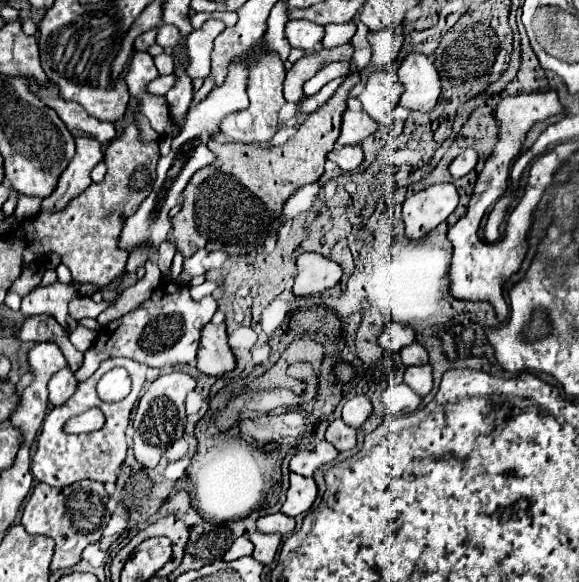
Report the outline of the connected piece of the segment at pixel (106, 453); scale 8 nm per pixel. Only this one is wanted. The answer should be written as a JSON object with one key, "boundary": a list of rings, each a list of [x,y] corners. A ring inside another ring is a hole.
{"boundary":[[[108,359],[98,367],[98,371],[90,379],[86,379],[84,383],[78,383],[78,389],[68,399],[68,403],[64,403],[62,407],[54,407],[44,419],[42,431],[36,439],[36,453],[34,453],[34,459],[32,459],[32,465],[30,465],[32,475],[38,481],[42,481],[46,485],[52,485],[56,489],[62,489],[62,487],[66,487],[74,481],[80,481],[80,479],[94,479],[94,481],[102,481],[102,483],[116,481],[118,469],[120,469],[122,461],[126,459],[126,449],[128,449],[126,427],[130,425],[130,415],[132,415],[134,403],[138,401],[140,391],[144,387],[146,369],[148,369],[146,365],[140,365],[132,359]],[[114,367],[124,367],[130,373],[132,391],[130,391],[128,397],[124,397],[116,403],[106,403],[98,397],[96,383],[100,381],[100,377],[106,371],[110,371]],[[92,407],[98,407],[106,417],[106,423],[100,431],[92,431],[92,433],[84,433],[84,435],[70,435],[70,433],[64,431],[64,425],[66,425],[68,419],[72,419],[76,415],[82,415],[84,411],[88,411]],[[80,471],[84,471],[84,475],[80,475]],[[92,471],[96,471],[96,475],[92,475]]]}

